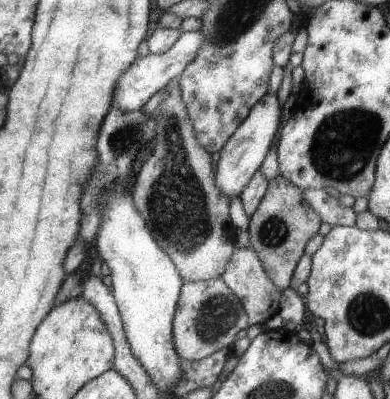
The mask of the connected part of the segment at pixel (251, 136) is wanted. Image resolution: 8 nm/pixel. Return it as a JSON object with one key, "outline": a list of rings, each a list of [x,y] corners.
{"outline":[[[267,91],[266,95],[254,103],[245,121],[231,134],[226,145],[220,149],[219,160],[215,166],[214,182],[219,191],[227,198],[237,198],[245,189],[255,171],[262,165],[263,158],[270,151],[276,131],[281,121],[281,103],[275,92]]]}

